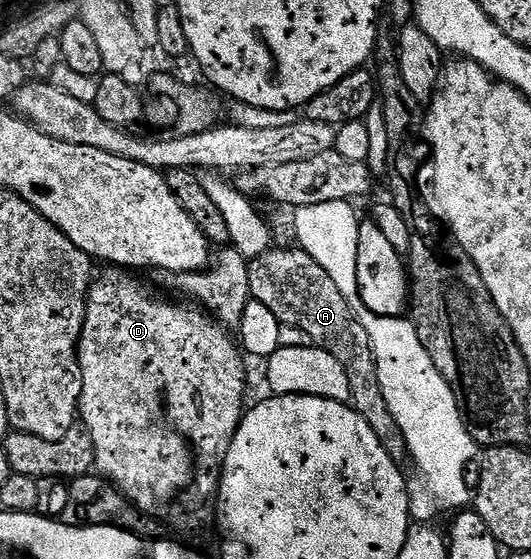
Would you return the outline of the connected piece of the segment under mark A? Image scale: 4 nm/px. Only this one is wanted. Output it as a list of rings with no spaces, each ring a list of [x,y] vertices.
[[[272,247],[248,262],[249,287],[252,300],[262,303],[276,315],[280,325],[287,325],[308,333],[316,348],[328,351],[349,375],[350,404],[373,427],[373,435],[381,439],[385,451],[397,462],[408,460],[405,435],[385,403],[385,391],[381,391],[381,379],[377,379],[377,365],[372,341],[364,324],[349,307],[337,283],[312,256],[303,249],[278,249]]]

